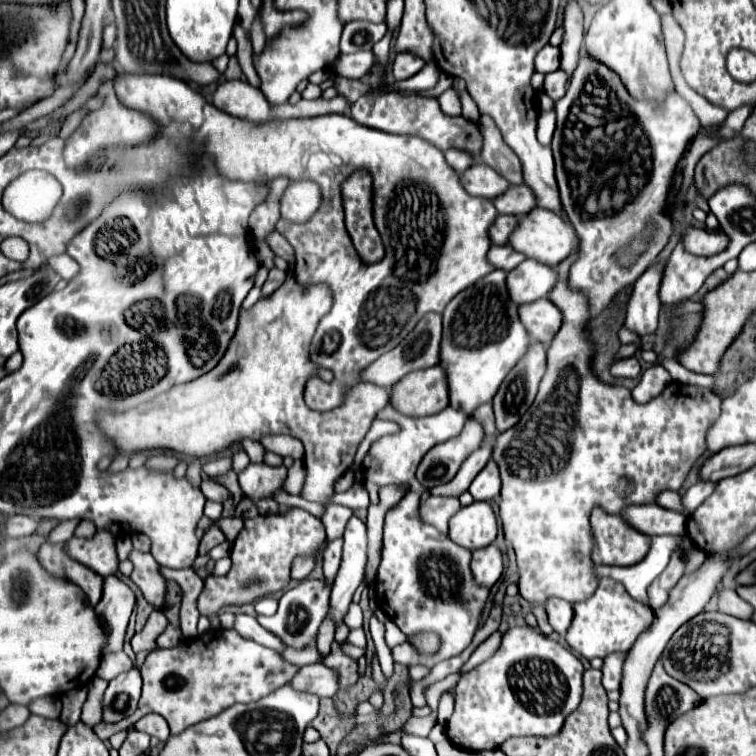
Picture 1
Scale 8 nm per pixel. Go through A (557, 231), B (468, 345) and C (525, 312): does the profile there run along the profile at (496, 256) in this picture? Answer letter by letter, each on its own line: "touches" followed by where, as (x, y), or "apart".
A: touches (517, 250)
B: touches (502, 269)
C: apart

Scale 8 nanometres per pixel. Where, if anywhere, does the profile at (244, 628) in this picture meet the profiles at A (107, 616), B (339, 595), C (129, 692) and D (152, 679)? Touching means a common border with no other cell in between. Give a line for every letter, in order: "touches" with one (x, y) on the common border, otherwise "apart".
A: apart
B: apart
C: apart
D: touches (255, 641)

